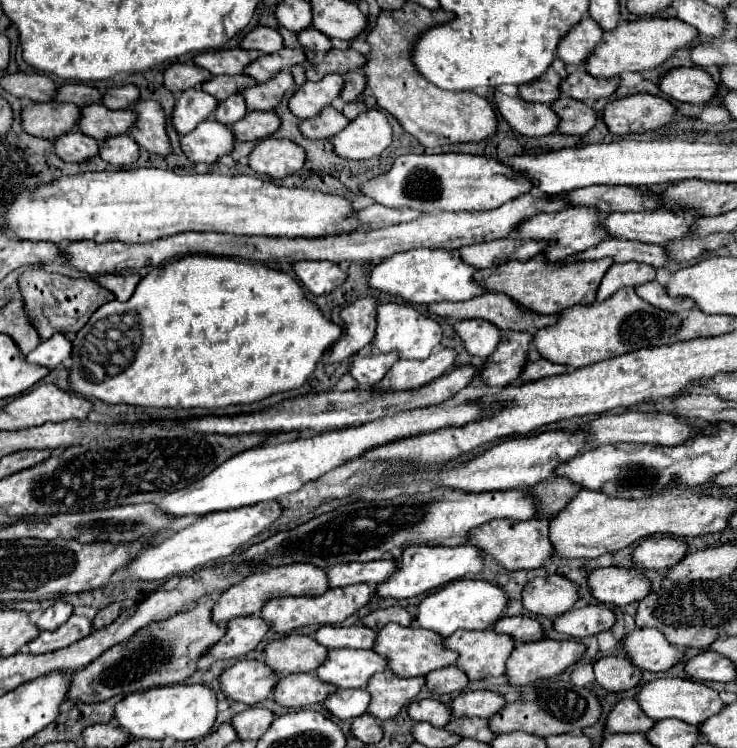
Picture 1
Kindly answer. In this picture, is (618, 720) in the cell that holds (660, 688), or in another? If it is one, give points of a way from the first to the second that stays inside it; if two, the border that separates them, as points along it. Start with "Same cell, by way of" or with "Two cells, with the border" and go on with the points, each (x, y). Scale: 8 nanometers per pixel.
Two cells, with the border (636, 698), (639, 702), (639, 705), (641, 706), (641, 709), (649, 717), (657, 719)

